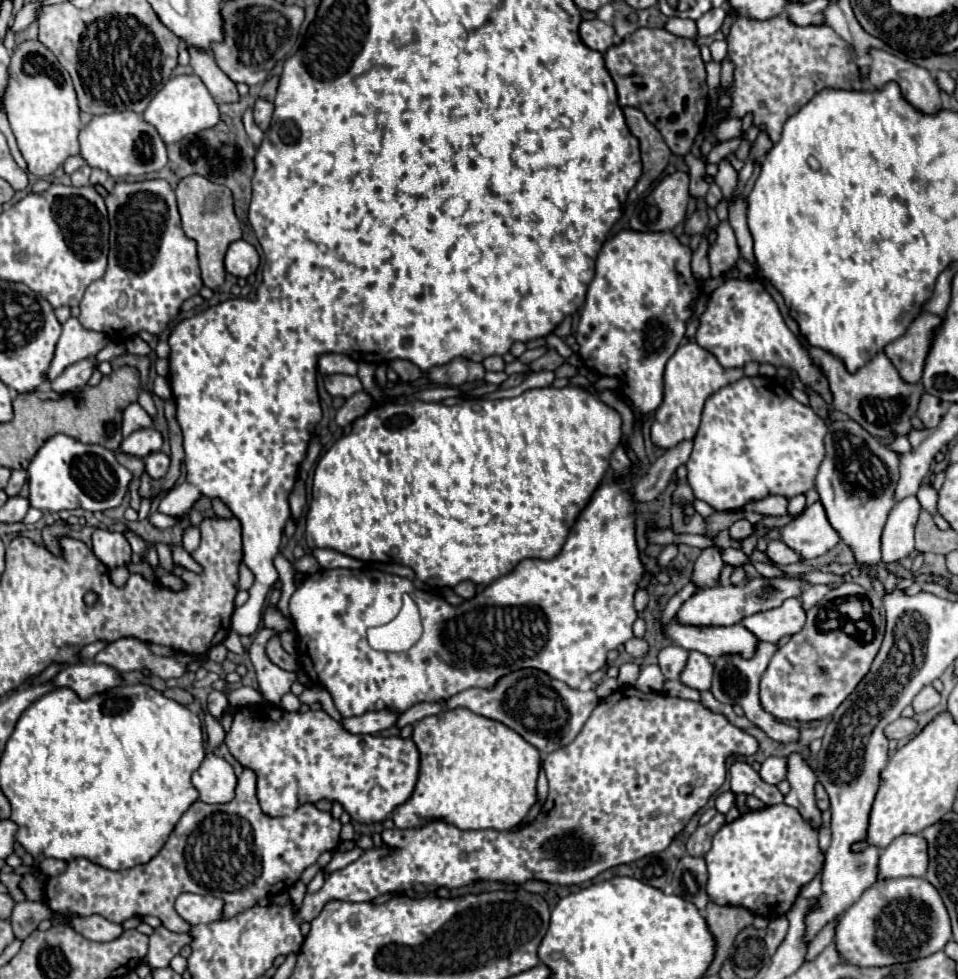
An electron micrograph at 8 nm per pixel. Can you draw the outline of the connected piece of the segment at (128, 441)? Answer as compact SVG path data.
M149 427L149 429L139 429L139 431L131 433L129 437L125 437L125 439L121 441L119 451L125 453L125 455L143 459L143 457L147 457L149 453L159 451L161 445L163 445L161 435L159 435L153 427Z

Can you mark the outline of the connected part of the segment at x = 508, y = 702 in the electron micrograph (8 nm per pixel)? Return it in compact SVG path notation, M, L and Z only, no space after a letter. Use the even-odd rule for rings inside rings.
M521 669L503 677L493 689L465 689L445 701L445 709L465 707L477 715L489 717L493 721L501 721L503 725L517 731L525 741L537 747L543 755L571 743L585 721L589 719L591 711L595 709L599 697L593 689L577 691L567 687L563 681L549 677L537 669Z

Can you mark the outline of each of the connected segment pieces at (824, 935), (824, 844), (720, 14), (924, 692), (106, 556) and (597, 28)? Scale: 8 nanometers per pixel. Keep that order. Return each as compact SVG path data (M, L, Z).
M839 917L835 919L835 921L831 921L829 925L825 925L823 929L821 929L821 933L809 943L809 951L807 951L807 961L811 961L811 959L815 959L831 941L833 941L833 937L835 937L835 927L837 927L837 921L839 921Z
M825 811L825 813L823 813L823 827L821 827L821 833L819 833L819 849L821 849L821 853L823 853L823 855L827 853L829 843L831 843L831 833L829 833L829 817L831 817L831 813L829 813L829 811Z
M711 9L709 13L705 13L701 19L697 19L697 37L707 37L717 33L723 25L723 19L725 19L723 9Z
M925 685L925 687L919 691L919 695L913 699L913 709L915 709L915 713L929 711L929 709L933 709L935 705L939 705L939 699L941 699L941 695L939 695L931 685Z
M95 529L93 537L91 537L91 547L93 547L93 553L97 555L97 559L101 563L105 563L109 569L115 569L115 567L131 561L131 547L129 547L127 539L117 531Z
M599 19L581 21L579 37L587 47L591 47L599 53L605 53L613 45L613 27Z

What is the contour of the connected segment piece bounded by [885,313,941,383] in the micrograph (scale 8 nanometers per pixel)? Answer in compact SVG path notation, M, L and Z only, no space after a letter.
M921 313L911 323L911 327L903 337L899 337L897 341L885 347L887 357L893 361L893 365L899 369L905 381L909 383L921 381L925 359L933 345L935 331L939 327L941 327L941 317L933 313Z

